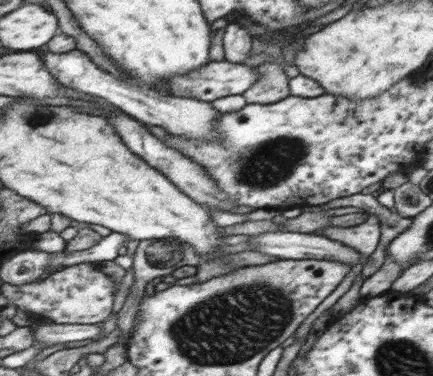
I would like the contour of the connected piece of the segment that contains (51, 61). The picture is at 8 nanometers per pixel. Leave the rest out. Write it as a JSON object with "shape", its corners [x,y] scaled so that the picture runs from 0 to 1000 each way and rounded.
{"shape":[[[176,128],[166,136],[143,141],[106,136],[92,146],[97,160],[102,160],[102,176],[111,181],[111,191],[139,223],[180,245],[226,255],[335,332],[376,338],[386,354],[420,359],[430,370],[467,370],[469,378],[494,375],[503,364],[503,351],[494,346],[494,322],[508,311],[510,301],[490,282],[490,271],[379,253],[363,239],[286,218],[231,184],[226,170],[219,170],[203,144]]]}

